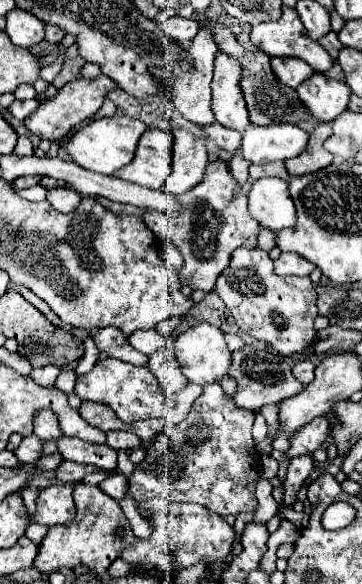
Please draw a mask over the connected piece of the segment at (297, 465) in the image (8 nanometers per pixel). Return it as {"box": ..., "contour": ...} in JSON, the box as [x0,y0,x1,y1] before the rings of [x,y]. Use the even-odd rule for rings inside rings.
{"box":[280,456,314,508],"contour":[[[298,456],[298,458],[294,458],[290,462],[286,480],[282,482],[282,486],[284,486],[284,498],[280,502],[280,508],[292,508],[294,506],[294,502],[298,500],[298,492],[300,492],[304,480],[310,476],[312,468],[314,468],[312,456]]]}

